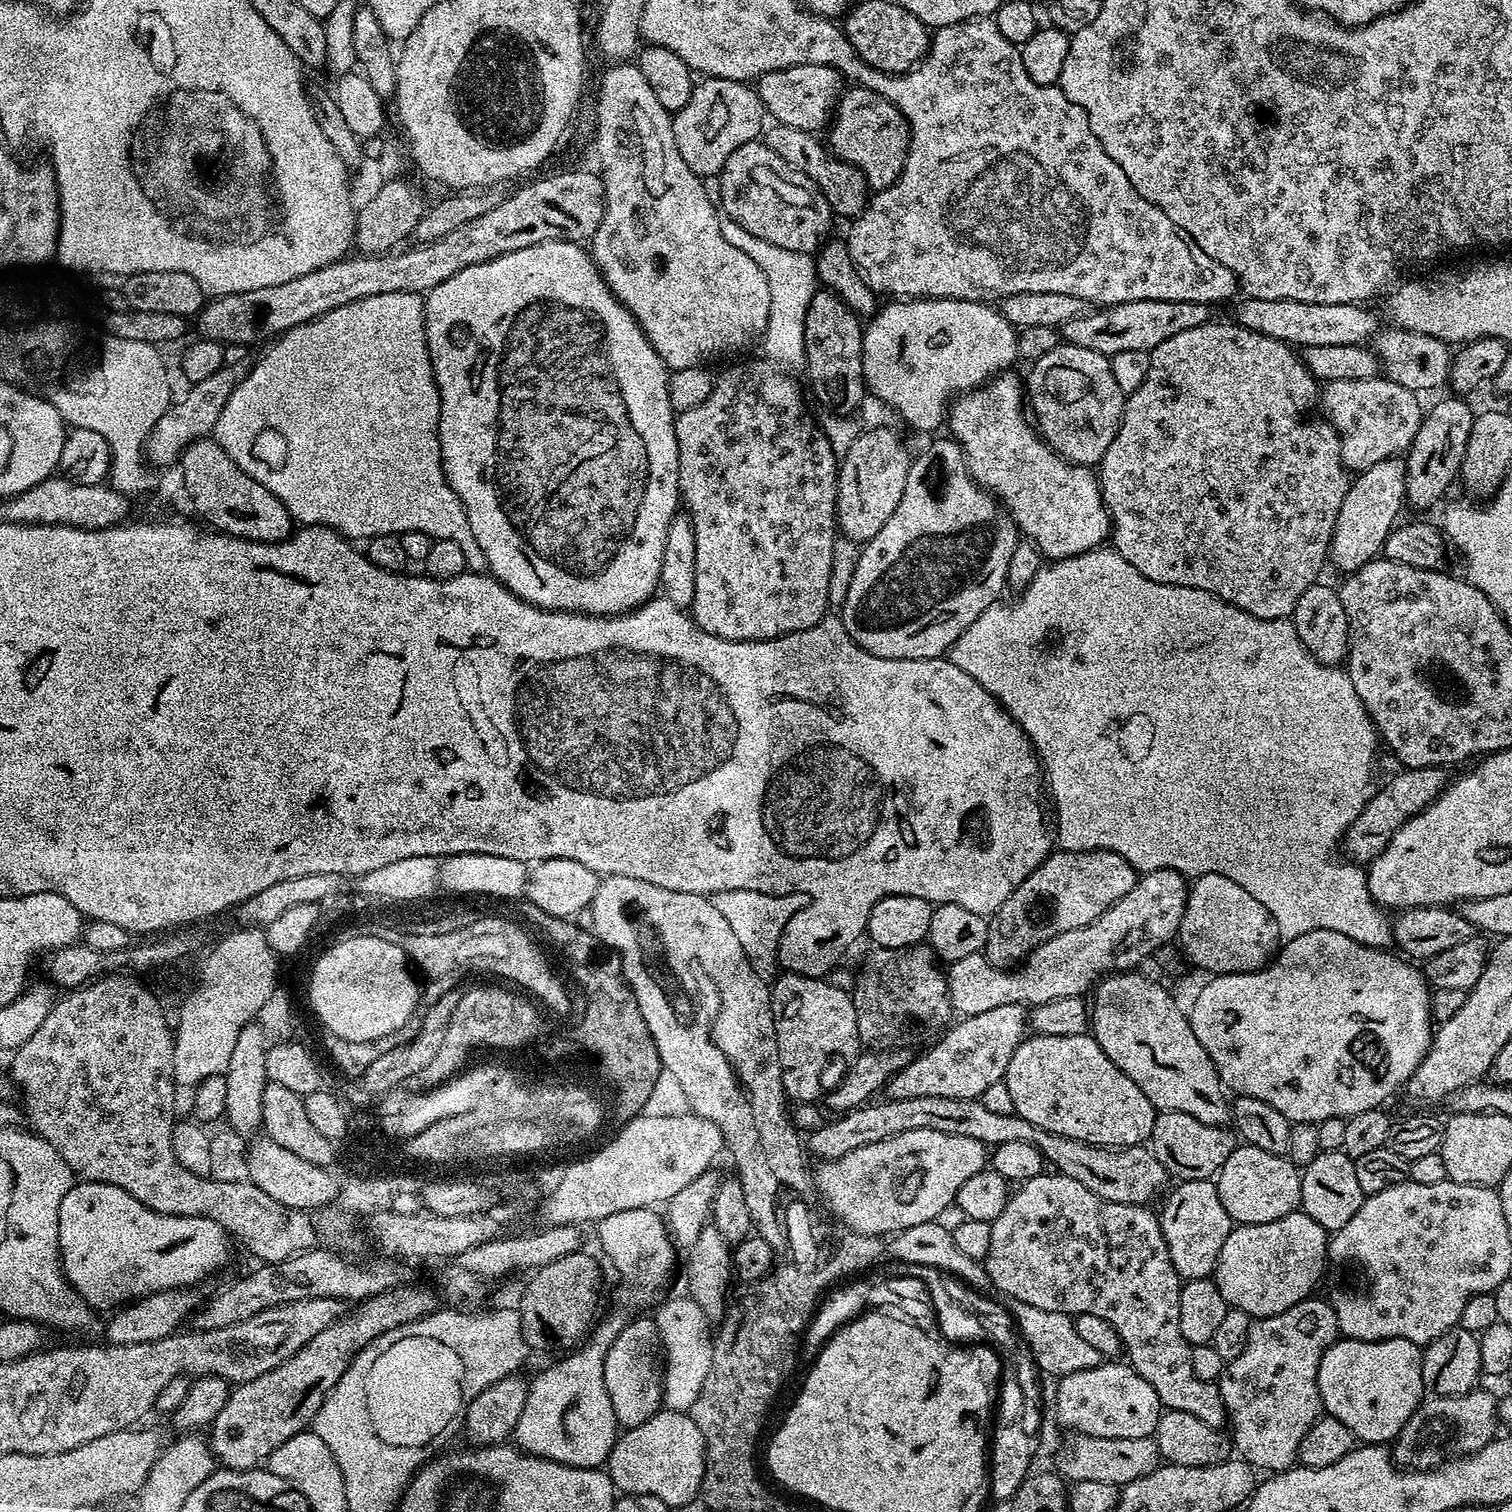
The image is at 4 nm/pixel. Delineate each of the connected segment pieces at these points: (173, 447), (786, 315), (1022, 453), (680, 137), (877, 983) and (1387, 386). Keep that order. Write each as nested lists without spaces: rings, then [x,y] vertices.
[[[244,356],[238,359],[233,366],[226,364],[205,381],[191,385],[188,397],[180,402],[175,401],[148,433],[145,444],[147,461],[156,468],[170,465],[173,467],[193,441],[207,437],[215,429],[218,416],[222,414],[230,394],[241,383],[244,376],[251,371],[253,363],[252,358]]]
[[[717,207],[716,213],[718,226],[722,226],[722,234],[726,234],[726,242],[738,246],[742,254],[747,254],[754,262],[758,262],[762,274],[766,274],[766,283],[770,285],[770,322],[762,337],[763,355],[784,366],[796,363],[799,365],[804,359],[804,327],[810,298],[814,298],[818,290],[815,259],[807,252],[786,250],[785,247],[776,246],[773,242],[754,237],[738,222],[734,222],[729,211],[722,207]]]
[[[1001,374],[961,395],[959,400],[960,404],[951,405],[946,424],[952,427],[951,439],[959,444],[968,459],[968,473],[1002,502],[1017,529],[1035,544],[1044,558],[1052,562],[1065,560],[1091,552],[1109,539],[1110,517],[1108,506],[1100,494],[1097,473],[1091,467],[1065,460],[1046,443],[1026,411],[1021,381],[1019,384],[1012,374]]]
[[[705,77],[702,82],[693,87],[687,106],[673,115],[672,129],[678,154],[682,154],[686,166],[701,178],[712,178],[722,171],[726,158],[730,158],[738,146],[748,144],[761,135],[760,126],[766,120],[766,113],[755,89],[743,81]]]
[[[922,943],[912,948],[873,947],[871,951],[872,953],[865,958],[864,965],[855,973],[856,988],[850,993],[854,1006],[868,1004],[868,1008],[872,1008],[872,1012],[876,1012],[880,1020],[888,1020],[888,1028],[896,1024],[896,1016],[924,1016],[925,1029],[943,1029],[949,1023],[948,1016],[953,1015],[952,1004],[948,1000],[948,978],[945,969],[931,947]]]
[[[1380,376],[1369,380],[1327,381],[1322,388],[1322,412],[1340,435],[1345,468],[1359,474],[1391,456],[1407,453],[1422,419],[1420,400],[1406,386]]]

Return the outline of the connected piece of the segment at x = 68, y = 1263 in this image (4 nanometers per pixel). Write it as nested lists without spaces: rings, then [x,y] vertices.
[[[93,1180],[73,1183],[66,1198],[62,1198],[62,1206],[58,1210],[60,1267],[64,1269],[65,1277],[74,1281],[77,1296],[93,1310],[108,1308],[111,1304],[120,1306],[125,1302],[135,1302],[145,1296],[153,1296],[155,1292],[196,1286],[192,1284],[206,1279],[211,1272],[218,1271],[225,1264],[228,1243],[228,1231],[210,1218],[167,1216],[146,1207],[138,1202],[138,1198],[126,1194],[126,1190],[118,1186]]]

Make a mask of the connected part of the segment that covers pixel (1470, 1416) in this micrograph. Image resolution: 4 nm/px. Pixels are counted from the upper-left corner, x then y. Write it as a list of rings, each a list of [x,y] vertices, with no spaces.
[[[1473,1390],[1461,1396],[1429,1395],[1396,1437],[1395,1461],[1414,1470],[1427,1470],[1443,1464],[1452,1457],[1470,1456],[1473,1452],[1485,1448],[1491,1440],[1497,1439],[1497,1397],[1480,1391]]]

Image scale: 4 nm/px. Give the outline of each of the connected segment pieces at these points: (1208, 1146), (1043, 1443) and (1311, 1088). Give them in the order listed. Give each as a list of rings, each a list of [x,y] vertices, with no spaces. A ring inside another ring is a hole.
[[[1160,1112],[1150,1141],[1150,1151],[1177,1181],[1213,1179],[1237,1147],[1238,1136],[1231,1127],[1198,1122],[1198,1118],[1181,1112]]]
[[[1055,1427],[1047,1428],[1038,1436],[1039,1455],[1042,1460],[1044,1456],[1045,1462],[1048,1463],[1045,1465],[1051,1471],[1063,1476],[1068,1482],[1089,1480],[1123,1486],[1150,1474],[1162,1463],[1160,1451],[1152,1438],[1094,1438],[1081,1432],[1065,1431],[1061,1434]]]
[[[1314,930],[1310,934],[1302,934],[1298,938],[1287,941],[1279,949],[1275,959],[1260,971],[1213,975],[1206,990],[1203,990],[1196,1000],[1191,1001],[1192,1029],[1198,1042],[1202,1042],[1206,1054],[1210,1054],[1221,1081],[1231,1091],[1233,1088],[1233,1093],[1258,1098],[1274,1106],[1274,1110],[1278,1110],[1288,1120],[1297,1124],[1316,1124],[1335,1116],[1347,1118],[1362,1110],[1381,1107],[1385,1103],[1383,1100],[1390,1099],[1399,1088],[1401,1091],[1416,1072],[1416,1068],[1424,1061],[1424,1056],[1432,1045],[1434,1021],[1430,985],[1425,973],[1421,969],[1419,972],[1415,967],[1419,968],[1403,955],[1395,956],[1392,950],[1359,944],[1354,942],[1354,938],[1346,938],[1346,934],[1338,934],[1334,930]]]

